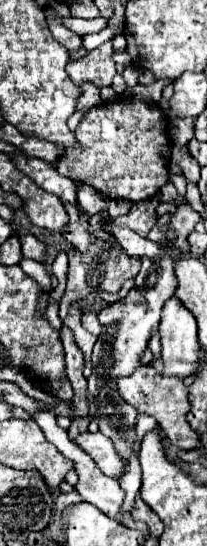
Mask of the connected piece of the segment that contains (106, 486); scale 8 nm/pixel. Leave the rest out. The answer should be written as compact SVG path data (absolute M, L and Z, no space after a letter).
M39 410L39 412L35 412L31 418L39 424L39 428L41 428L43 434L45 434L45 438L47 438L67 460L73 462L73 468L75 468L77 474L79 474L79 482L77 482L75 488L77 488L77 492L81 494L81 498L83 498L85 502L97 506L103 514L107 514L107 516L111 516L111 518L117 518L117 516L121 514L121 504L123 504L123 498L125 498L125 492L121 490L119 480L117 480L117 478L109 478L109 476L101 474L101 470L97 470L97 464L93 462L93 458L89 458L79 446L75 446L75 444L69 440L67 432L57 426L55 414L53 414L51 410Z

